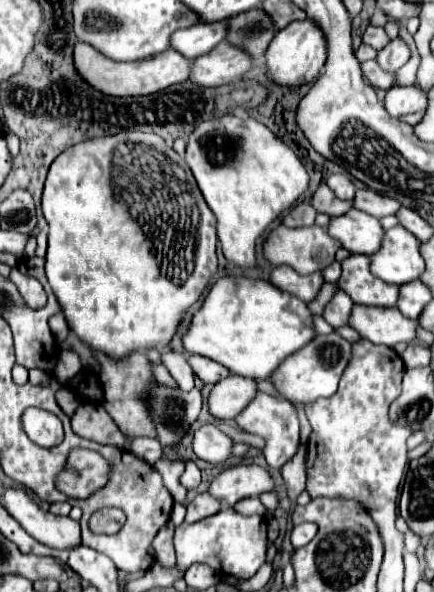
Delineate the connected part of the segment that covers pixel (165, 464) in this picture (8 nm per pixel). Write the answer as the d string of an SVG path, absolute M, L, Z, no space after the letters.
M160 459L154 467L161 474L163 483L172 494L174 501L185 503L187 490L179 483L179 478L185 470L185 463Z

